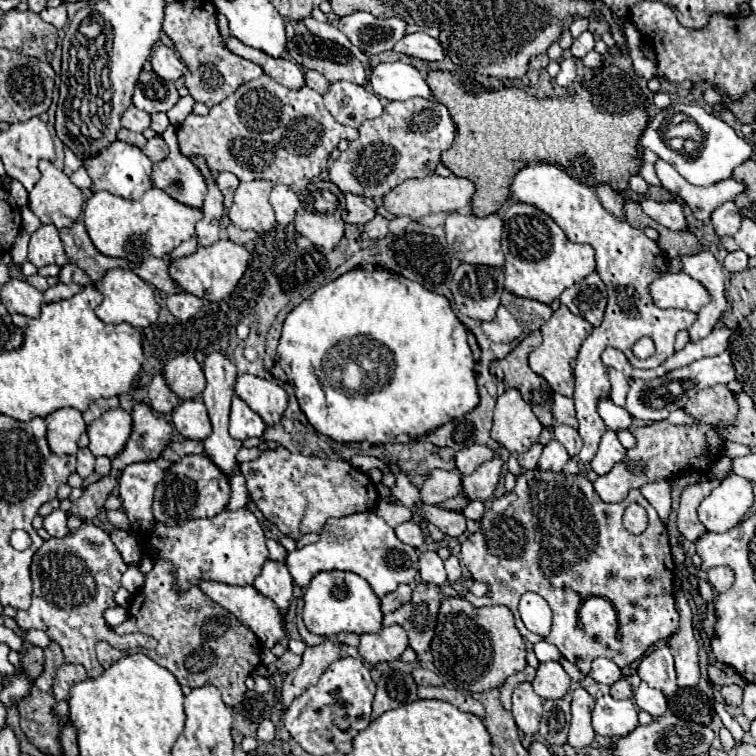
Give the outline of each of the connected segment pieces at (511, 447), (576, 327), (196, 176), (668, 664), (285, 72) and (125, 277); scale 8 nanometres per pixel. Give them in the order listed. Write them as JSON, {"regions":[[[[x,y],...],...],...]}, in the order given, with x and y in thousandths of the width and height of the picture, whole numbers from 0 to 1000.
{"regions":[[[[669,513],[653,540],[653,563],[648,577],[672,598],[688,601],[698,595],[714,577],[717,561],[704,548],[701,537],[690,529],[688,519]]],[[[741,402],[741,407],[730,415],[730,421],[725,426],[717,429],[714,439],[717,439],[717,455],[704,463],[698,472],[701,487],[717,497],[733,519],[741,519],[746,524],[757,524],[759,519],[759,481],[762,481],[762,468],[765,460],[770,458],[770,452],[783,442],[786,431],[780,426],[775,426],[767,418],[759,418],[751,405]]],[[[225,164],[213,179],[222,192],[225,206],[204,217],[204,225],[198,233],[201,246],[217,251],[225,262],[235,265],[238,270],[265,278],[275,254],[272,241],[265,225],[259,225],[246,206],[235,204],[233,176],[234,169]]],[[[873,854],[862,860],[844,881],[844,894],[862,910],[878,915],[886,923],[894,915],[894,889],[886,854]]],[[[288,21],[288,40],[296,50],[296,61],[310,69],[312,74],[320,74],[336,85],[341,85],[352,98],[357,98],[368,111],[378,114],[378,116],[397,116],[402,114],[402,101],[394,90],[394,85],[384,77],[362,77],[362,74],[354,74],[349,71],[347,66],[339,66],[339,63],[331,63],[325,58],[320,58],[315,50],[310,50],[302,40],[302,29],[296,21]]],[[[151,354],[151,357],[143,357],[127,376],[124,376],[132,389],[138,392],[135,402],[127,407],[127,418],[135,423],[135,426],[143,426],[143,429],[159,429],[159,426],[167,426],[172,431],[198,431],[206,421],[209,421],[209,402],[204,397],[204,386],[201,381],[188,370],[183,368],[177,360],[172,357],[161,357],[161,354]]]]}

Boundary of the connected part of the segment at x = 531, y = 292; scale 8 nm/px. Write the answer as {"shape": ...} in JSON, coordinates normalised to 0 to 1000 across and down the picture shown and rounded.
{"shape":[[[669,270],[661,280],[667,291],[664,333],[669,341],[667,365],[675,389],[730,402],[749,381],[772,370],[786,360],[786,328],[778,323],[759,323],[749,315],[743,302],[720,280],[701,270]]]}

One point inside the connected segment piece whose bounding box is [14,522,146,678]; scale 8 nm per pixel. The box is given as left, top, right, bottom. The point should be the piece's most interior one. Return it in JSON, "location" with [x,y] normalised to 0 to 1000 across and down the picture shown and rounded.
{"location":[98,765]}

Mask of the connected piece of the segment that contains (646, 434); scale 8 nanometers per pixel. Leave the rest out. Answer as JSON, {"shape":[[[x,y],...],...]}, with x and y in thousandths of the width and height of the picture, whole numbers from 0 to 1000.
{"shape":[[[947,508],[910,526],[910,532],[905,534],[905,545],[915,550],[921,561],[894,563],[886,561],[884,556],[873,556],[860,563],[831,566],[841,579],[841,590],[831,593],[828,606],[812,614],[812,619],[804,627],[794,630],[786,638],[786,648],[799,664],[823,664],[836,646],[849,646],[860,638],[902,630],[907,624],[926,622],[929,616],[934,616],[934,622],[944,616],[944,611],[958,598],[958,582],[952,577],[952,566],[968,563],[976,550],[976,532],[971,521],[963,516],[960,508]]]}

